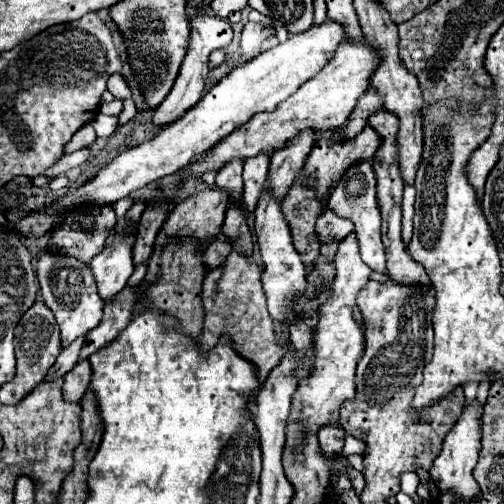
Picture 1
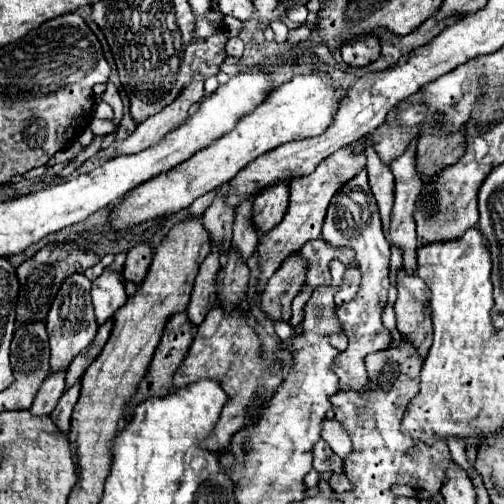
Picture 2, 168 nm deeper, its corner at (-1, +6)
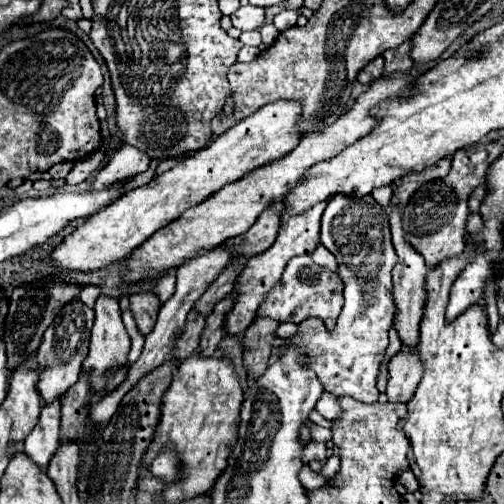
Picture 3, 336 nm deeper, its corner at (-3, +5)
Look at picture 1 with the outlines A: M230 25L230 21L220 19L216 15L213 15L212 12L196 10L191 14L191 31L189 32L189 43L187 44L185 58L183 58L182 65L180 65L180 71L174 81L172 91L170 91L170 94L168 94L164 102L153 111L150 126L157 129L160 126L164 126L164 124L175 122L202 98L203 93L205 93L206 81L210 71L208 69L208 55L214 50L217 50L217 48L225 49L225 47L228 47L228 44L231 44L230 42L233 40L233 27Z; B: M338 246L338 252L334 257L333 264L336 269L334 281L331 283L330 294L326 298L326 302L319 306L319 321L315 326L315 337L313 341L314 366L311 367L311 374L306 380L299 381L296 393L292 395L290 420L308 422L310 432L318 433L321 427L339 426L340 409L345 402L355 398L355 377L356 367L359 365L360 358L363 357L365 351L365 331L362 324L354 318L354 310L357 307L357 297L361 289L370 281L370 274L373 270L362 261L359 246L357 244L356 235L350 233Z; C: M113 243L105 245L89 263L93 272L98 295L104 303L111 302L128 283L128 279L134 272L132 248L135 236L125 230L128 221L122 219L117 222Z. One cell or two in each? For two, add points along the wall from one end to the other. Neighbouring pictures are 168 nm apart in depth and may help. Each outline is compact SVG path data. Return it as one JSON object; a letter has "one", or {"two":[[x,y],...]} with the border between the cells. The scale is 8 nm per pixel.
{"A":"one","B":"one","C":"one"}

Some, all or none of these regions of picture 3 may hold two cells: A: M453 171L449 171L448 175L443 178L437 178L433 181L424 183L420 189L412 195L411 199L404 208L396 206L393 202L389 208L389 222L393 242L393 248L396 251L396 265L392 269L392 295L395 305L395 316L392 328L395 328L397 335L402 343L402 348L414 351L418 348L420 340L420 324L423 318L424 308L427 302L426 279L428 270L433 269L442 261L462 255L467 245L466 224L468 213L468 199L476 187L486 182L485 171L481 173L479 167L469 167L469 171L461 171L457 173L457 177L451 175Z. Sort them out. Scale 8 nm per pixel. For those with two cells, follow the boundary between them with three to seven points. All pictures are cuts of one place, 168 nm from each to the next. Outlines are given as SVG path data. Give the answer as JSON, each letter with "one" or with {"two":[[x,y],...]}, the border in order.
{"A":{"two":[[402,208],[401,227],[403,239],[422,257],[428,269]]}}

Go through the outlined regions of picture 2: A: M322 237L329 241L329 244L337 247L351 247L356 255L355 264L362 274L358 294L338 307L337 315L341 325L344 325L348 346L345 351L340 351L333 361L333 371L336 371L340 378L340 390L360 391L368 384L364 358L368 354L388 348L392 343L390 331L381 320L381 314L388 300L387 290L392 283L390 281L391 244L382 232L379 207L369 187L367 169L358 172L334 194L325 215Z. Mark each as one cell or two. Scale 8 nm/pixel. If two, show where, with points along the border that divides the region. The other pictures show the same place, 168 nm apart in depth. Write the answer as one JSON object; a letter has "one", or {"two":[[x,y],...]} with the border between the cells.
{"A":"one"}

